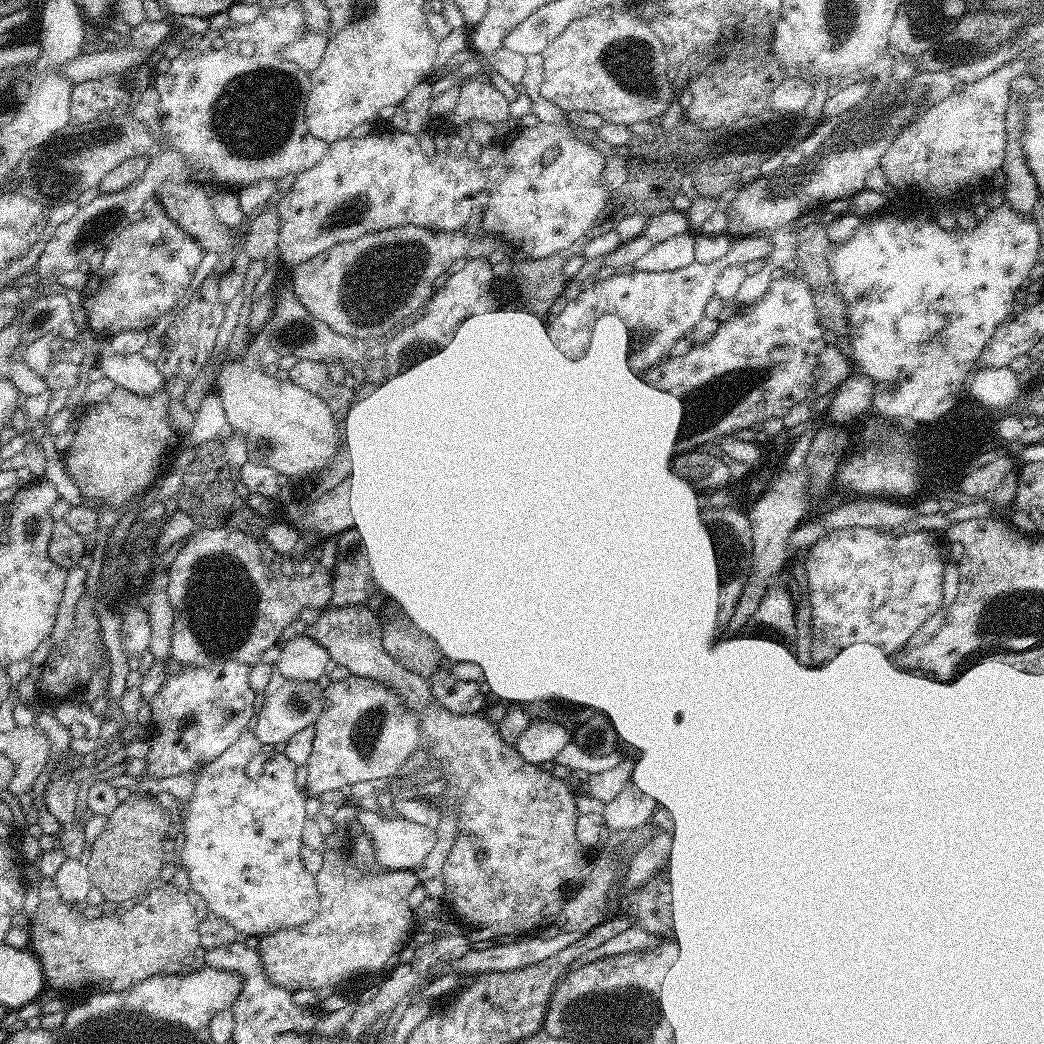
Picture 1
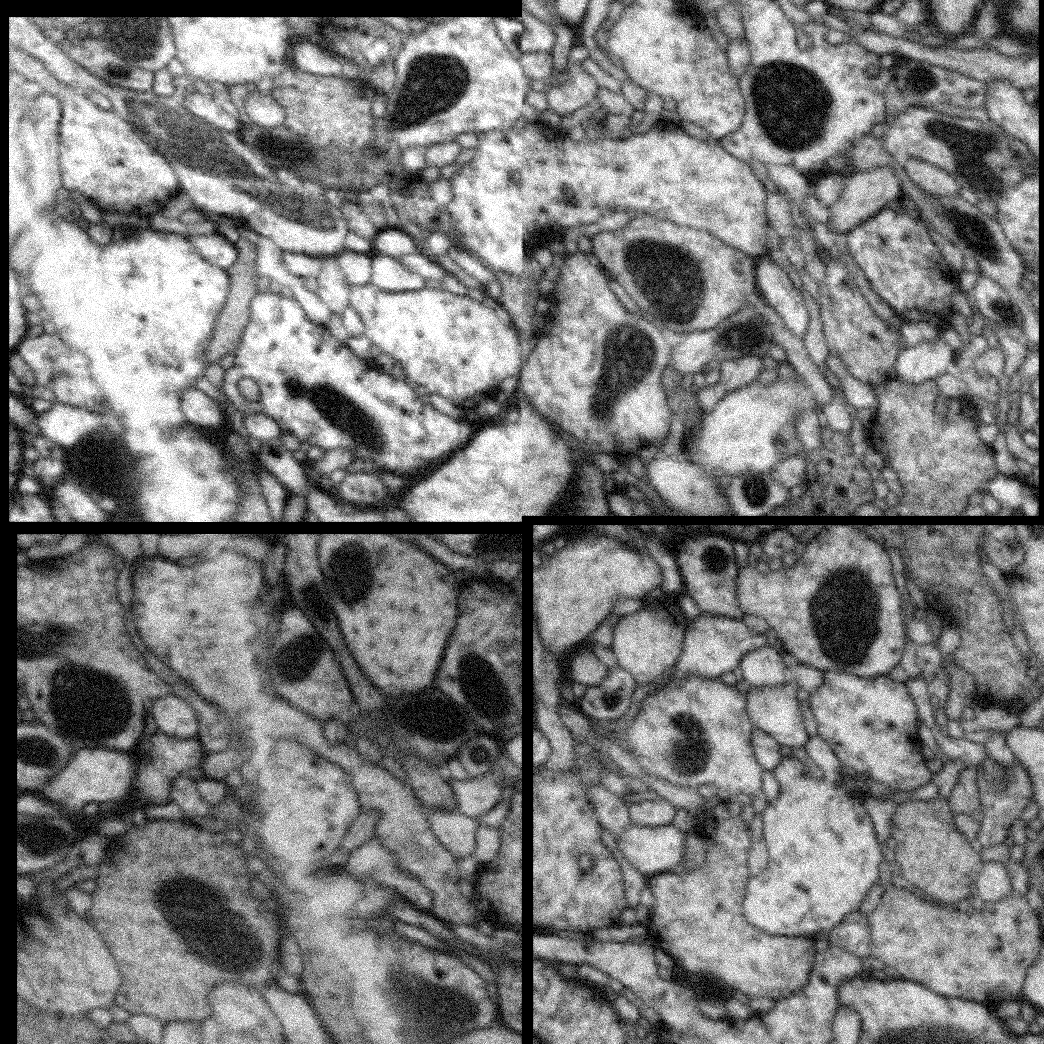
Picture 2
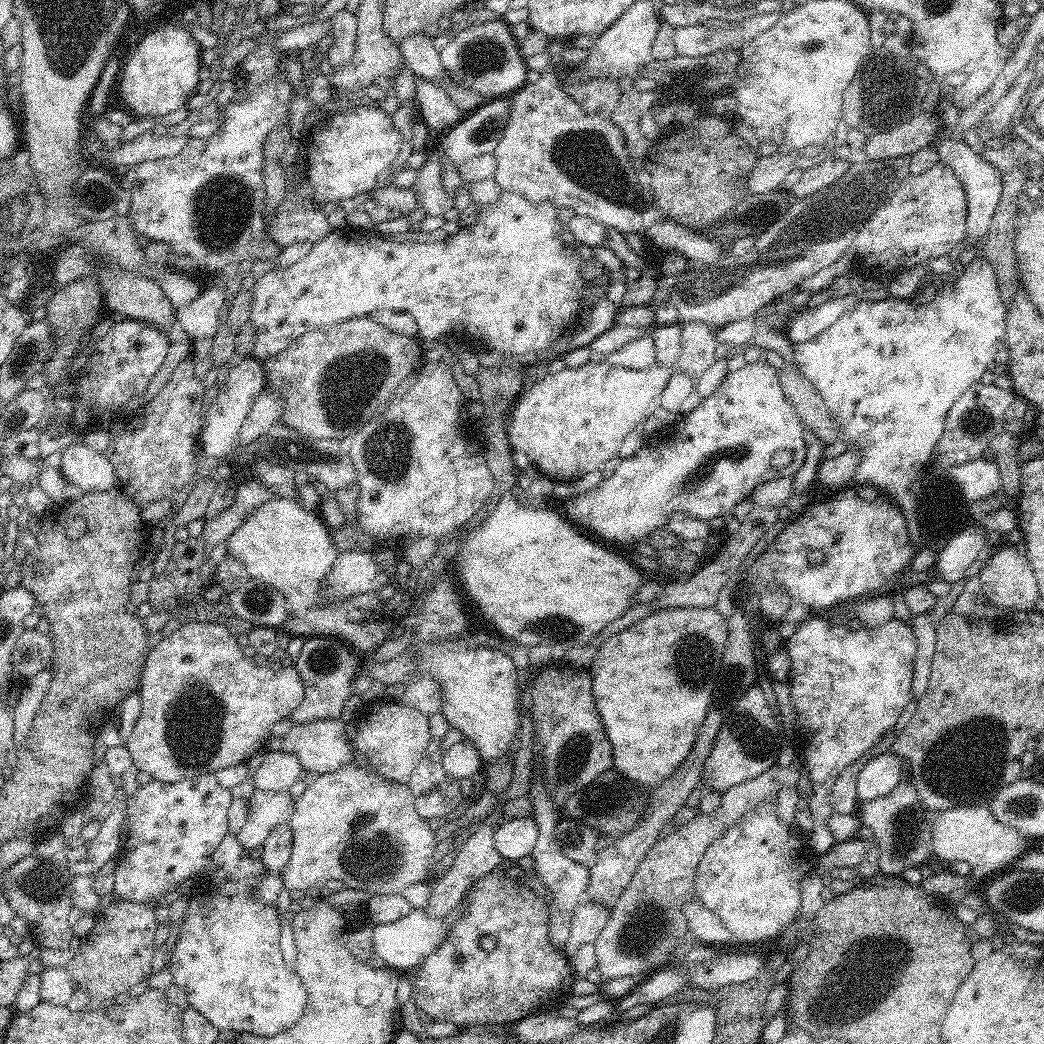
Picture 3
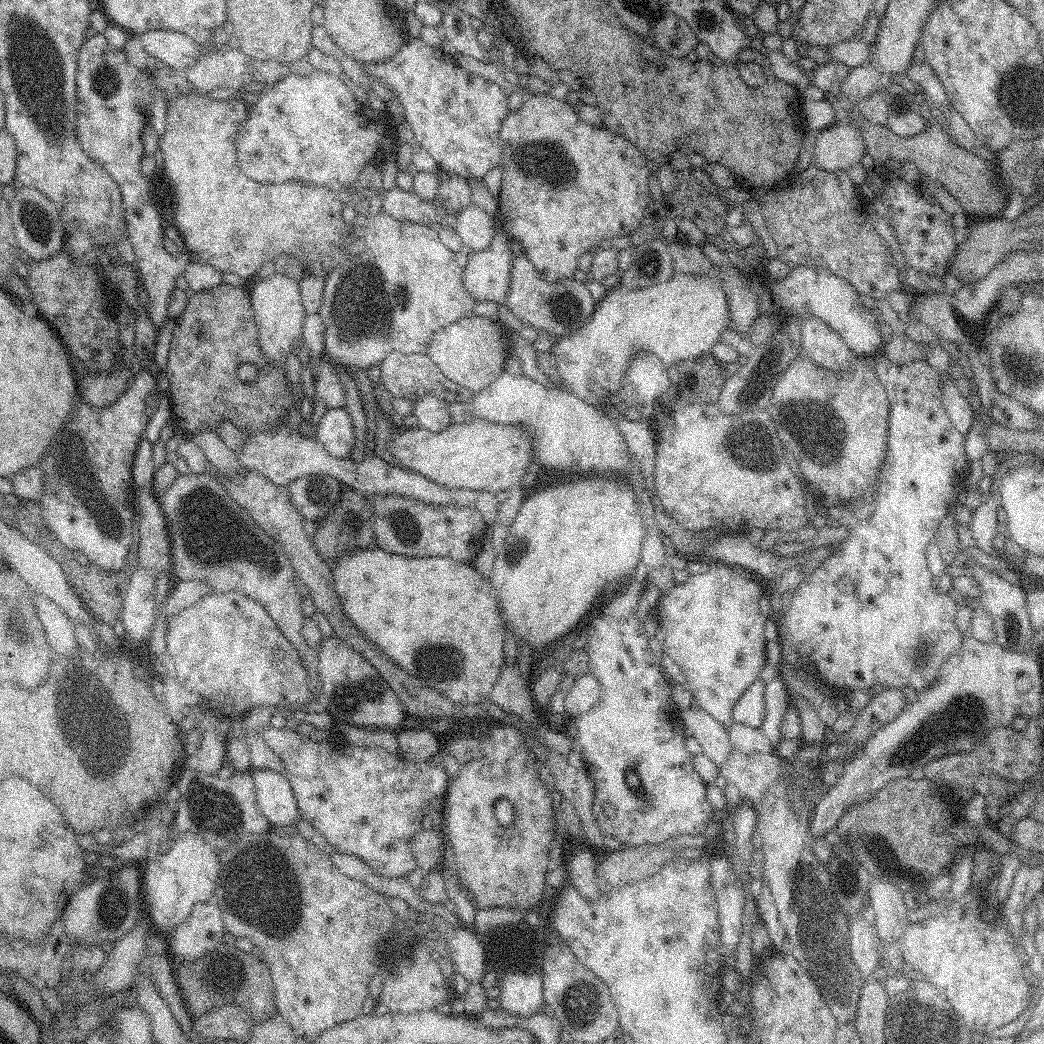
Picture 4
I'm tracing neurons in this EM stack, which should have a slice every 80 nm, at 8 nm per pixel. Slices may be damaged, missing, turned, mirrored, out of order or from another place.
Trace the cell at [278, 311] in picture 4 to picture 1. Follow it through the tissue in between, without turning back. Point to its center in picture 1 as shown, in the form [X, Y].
[400, 845]

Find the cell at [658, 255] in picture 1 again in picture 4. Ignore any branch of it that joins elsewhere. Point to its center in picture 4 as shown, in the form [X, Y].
[749, 708]

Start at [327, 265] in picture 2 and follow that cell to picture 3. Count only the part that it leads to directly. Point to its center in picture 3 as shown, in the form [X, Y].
[698, 341]

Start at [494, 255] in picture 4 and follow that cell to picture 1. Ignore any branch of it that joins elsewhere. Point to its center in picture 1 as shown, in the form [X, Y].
[515, 858]

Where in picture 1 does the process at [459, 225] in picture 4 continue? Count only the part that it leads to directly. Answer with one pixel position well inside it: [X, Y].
[302, 659]

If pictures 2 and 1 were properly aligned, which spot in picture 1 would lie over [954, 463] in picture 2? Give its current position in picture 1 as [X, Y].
[97, 468]

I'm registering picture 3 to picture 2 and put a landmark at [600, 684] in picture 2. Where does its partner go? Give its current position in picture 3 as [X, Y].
[441, 779]

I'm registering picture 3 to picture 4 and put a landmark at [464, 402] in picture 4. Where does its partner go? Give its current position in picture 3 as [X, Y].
[444, 730]

